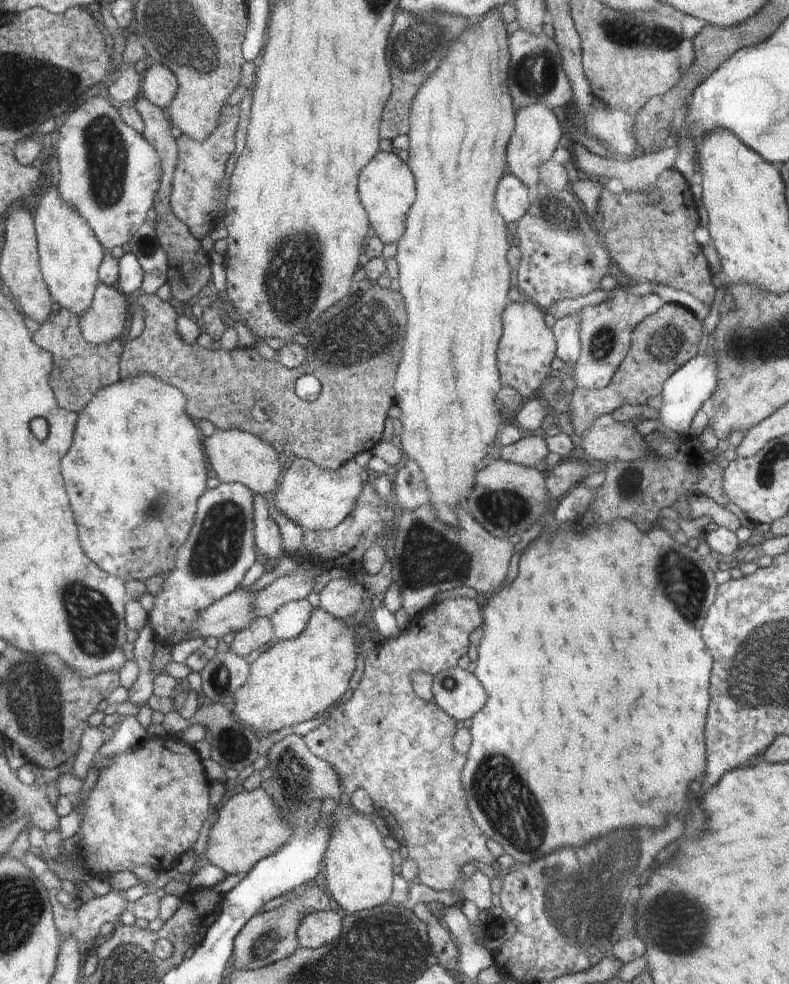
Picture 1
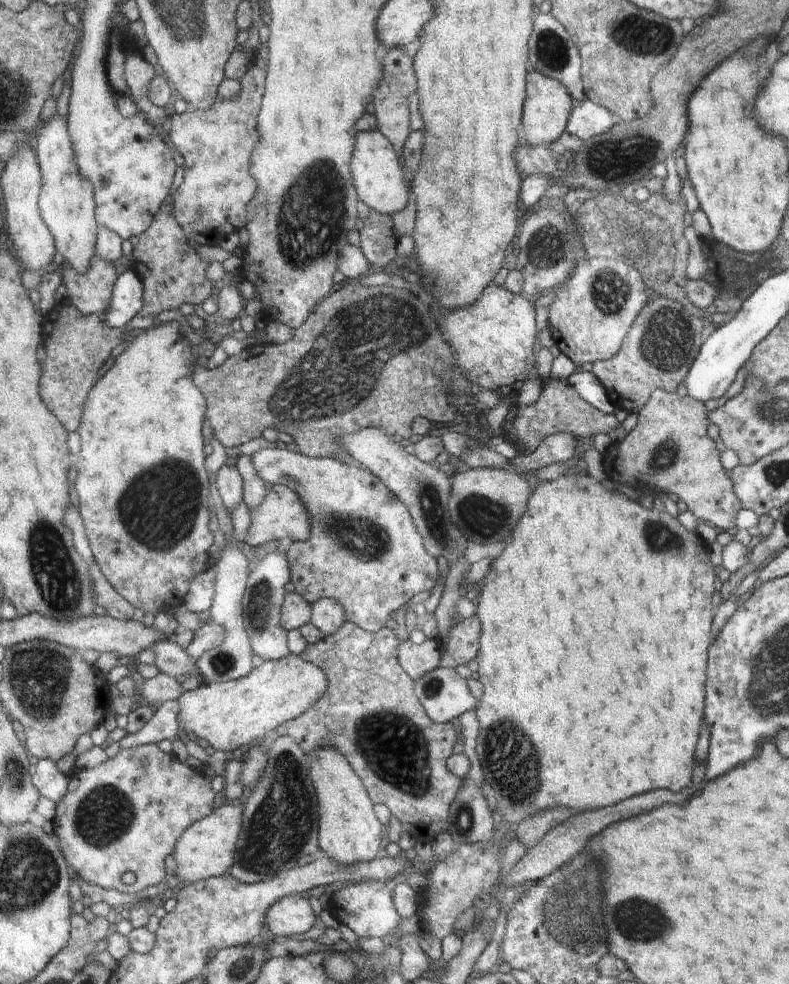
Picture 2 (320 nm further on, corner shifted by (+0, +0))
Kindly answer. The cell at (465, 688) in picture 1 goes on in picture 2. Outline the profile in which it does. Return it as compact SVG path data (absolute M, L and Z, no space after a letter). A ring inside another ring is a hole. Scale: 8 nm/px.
M442 665L434 670L428 671L417 680L414 680L415 695L423 703L424 710L436 722L450 723L454 718L458 718L467 710L474 709L477 700L470 692L467 680L463 678L456 669L449 665Z

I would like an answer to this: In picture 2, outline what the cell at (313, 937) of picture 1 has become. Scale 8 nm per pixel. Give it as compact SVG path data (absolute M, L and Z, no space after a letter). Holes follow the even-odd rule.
M288 895L267 910L267 923L272 934L292 936L310 930L316 921L308 900L298 895Z

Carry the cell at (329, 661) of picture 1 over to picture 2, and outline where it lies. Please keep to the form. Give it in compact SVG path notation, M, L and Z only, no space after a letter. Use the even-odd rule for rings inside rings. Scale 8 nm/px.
M290 654L279 661L257 661L245 677L223 683L205 682L193 690L183 691L176 701L179 706L177 723L183 737L194 738L198 744L212 746L214 750L222 750L230 756L232 751L249 747L253 740L262 738L269 730L275 730L277 726L305 713L326 694L329 686L324 671L306 662L301 655Z

